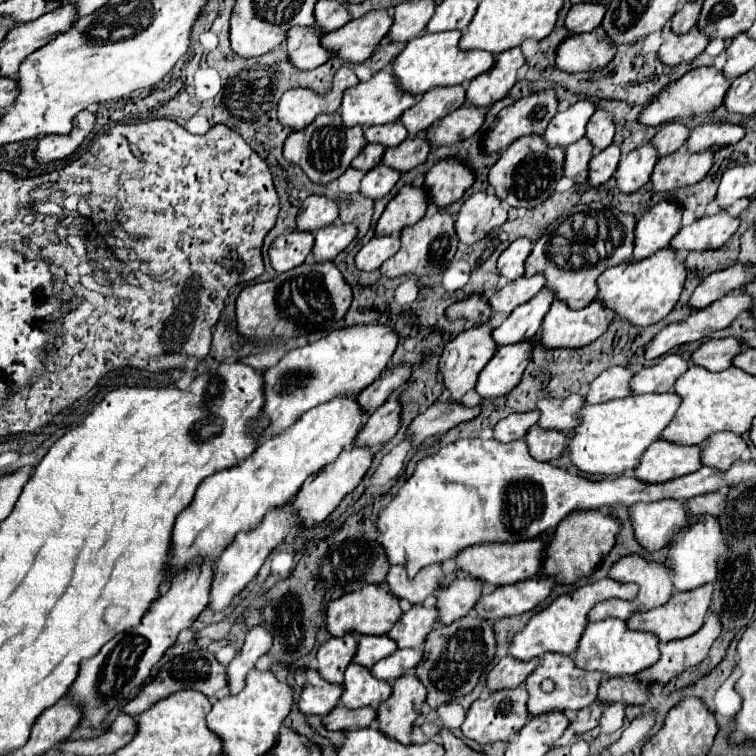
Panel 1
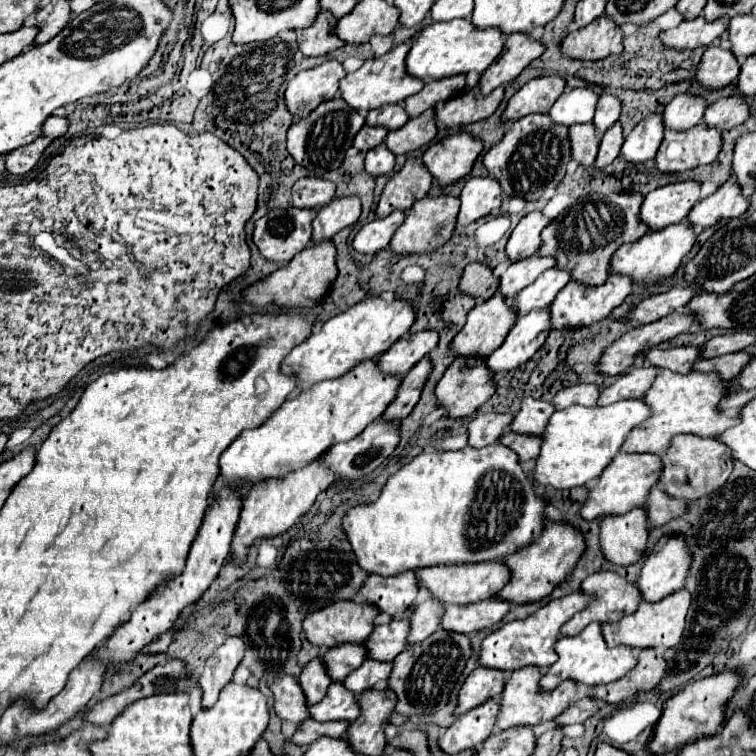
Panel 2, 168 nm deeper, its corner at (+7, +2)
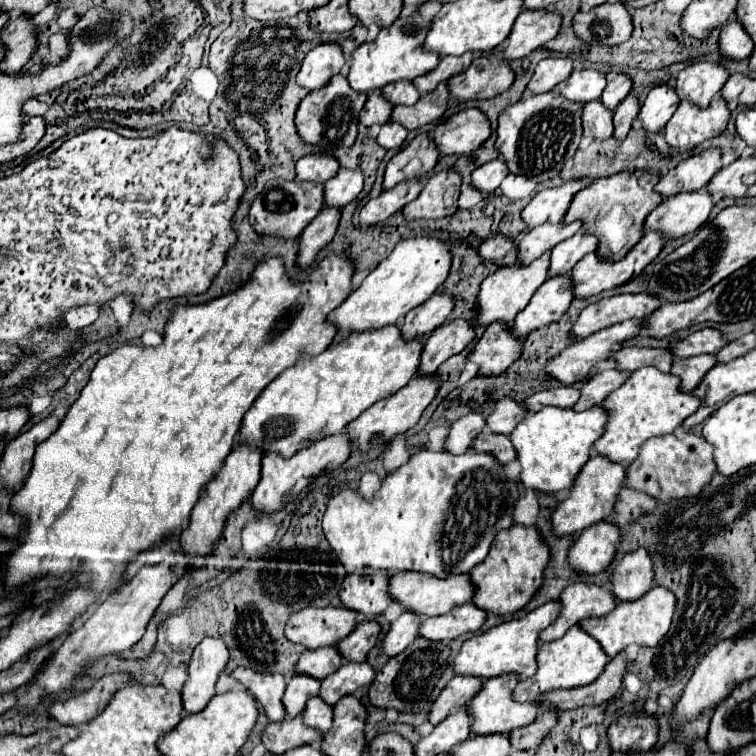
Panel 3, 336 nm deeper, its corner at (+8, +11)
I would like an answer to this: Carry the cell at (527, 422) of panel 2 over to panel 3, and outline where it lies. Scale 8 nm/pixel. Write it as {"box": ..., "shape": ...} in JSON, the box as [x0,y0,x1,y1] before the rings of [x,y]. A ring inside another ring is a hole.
{"box":[486,398,526,434],"shape":[[[500,398],[494,406],[494,412],[486,418],[486,426],[494,434],[510,434],[516,424],[526,416],[526,408],[512,398]]]}

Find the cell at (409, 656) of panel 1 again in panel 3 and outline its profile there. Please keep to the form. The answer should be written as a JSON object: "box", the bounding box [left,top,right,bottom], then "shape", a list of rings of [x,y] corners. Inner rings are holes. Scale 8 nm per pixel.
{"box":[318,662,376,706],"shape":[[[358,662],[342,664],[332,676],[324,678],[318,696],[328,706],[334,706],[342,696],[350,696],[358,688],[368,686],[374,680],[374,676],[376,676],[374,670],[366,662],[362,662],[362,664],[358,664]]]}

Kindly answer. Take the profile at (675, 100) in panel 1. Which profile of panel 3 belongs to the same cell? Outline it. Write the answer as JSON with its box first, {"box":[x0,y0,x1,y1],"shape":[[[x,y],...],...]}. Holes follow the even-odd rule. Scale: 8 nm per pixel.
{"box":[720,16,754,60],"shape":[[[734,16],[722,28],[722,34],[720,34],[720,52],[722,52],[722,56],[730,58],[730,60],[744,60],[752,54],[752,48],[754,48],[752,36],[748,36],[748,32],[744,32],[744,26]]]}

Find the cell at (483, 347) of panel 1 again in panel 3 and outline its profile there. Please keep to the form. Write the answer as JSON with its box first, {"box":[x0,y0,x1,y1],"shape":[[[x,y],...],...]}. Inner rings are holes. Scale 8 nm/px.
{"box":[478,252,550,324],"shape":[[[544,252],[544,256],[534,260],[532,264],[508,264],[508,268],[496,268],[496,272],[492,272],[482,282],[482,288],[478,294],[478,320],[482,324],[492,324],[496,320],[504,320],[504,322],[514,320],[516,314],[526,308],[532,294],[548,278],[548,256],[550,252]]]}

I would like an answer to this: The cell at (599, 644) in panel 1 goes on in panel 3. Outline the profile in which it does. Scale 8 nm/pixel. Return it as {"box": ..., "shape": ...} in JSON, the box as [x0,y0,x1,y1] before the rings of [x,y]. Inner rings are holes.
{"box":[512,626,608,702],"shape":[[[574,626],[566,632],[564,638],[540,644],[538,654],[536,654],[536,664],[538,664],[536,674],[528,680],[520,680],[518,686],[514,688],[512,698],[516,702],[534,702],[540,694],[550,692],[550,690],[586,686],[600,676],[606,662],[608,662],[608,656],[600,648],[600,644],[592,636],[588,636],[580,626]]]}

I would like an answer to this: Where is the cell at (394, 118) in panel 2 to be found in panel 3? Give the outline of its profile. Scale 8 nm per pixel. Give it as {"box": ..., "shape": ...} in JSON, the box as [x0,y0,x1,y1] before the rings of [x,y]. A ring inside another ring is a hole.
{"box":[382,80,420,106],"shape":[[[406,80],[406,82],[400,82],[400,84],[388,84],[388,88],[382,90],[384,96],[396,106],[396,104],[416,104],[418,98],[420,98],[420,92],[416,92],[416,86]]]}

